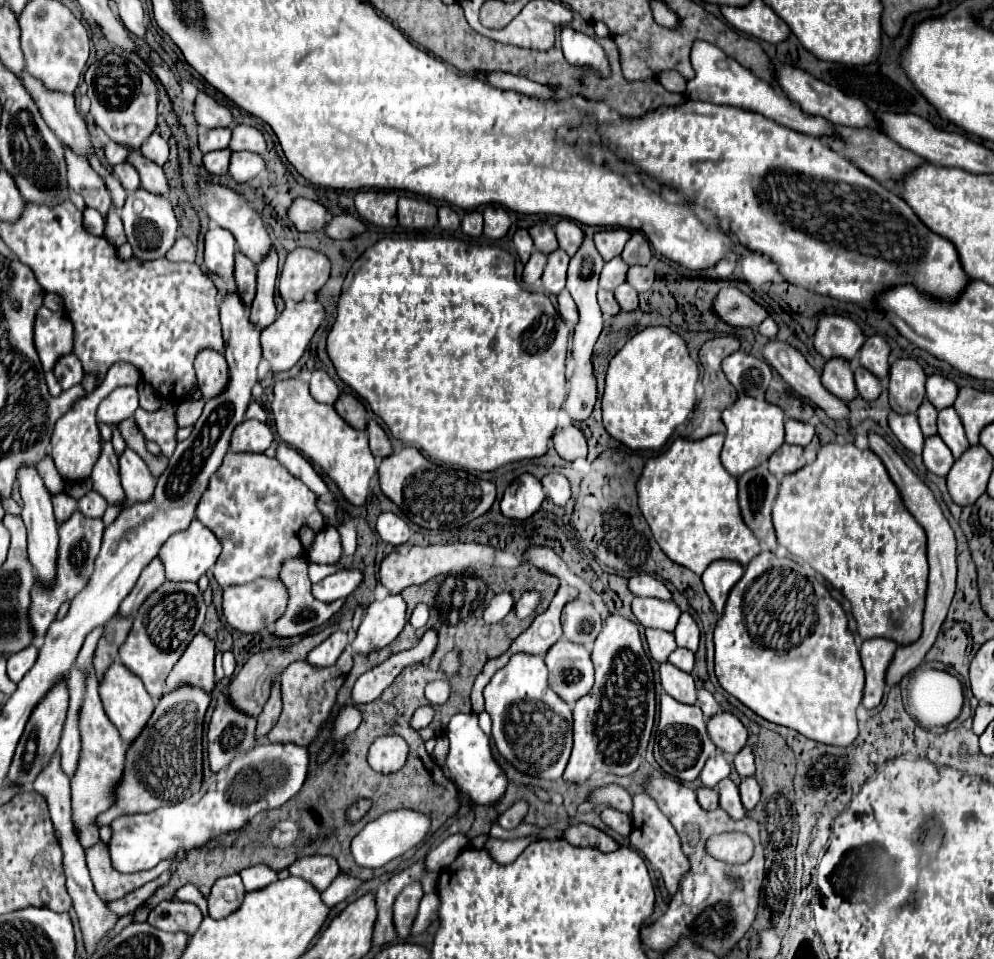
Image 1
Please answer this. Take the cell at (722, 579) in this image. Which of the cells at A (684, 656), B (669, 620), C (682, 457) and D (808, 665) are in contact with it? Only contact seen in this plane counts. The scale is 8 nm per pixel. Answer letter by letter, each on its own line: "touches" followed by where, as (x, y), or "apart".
A: apart
B: apart
C: touches (723, 559)
D: touches (732, 588)

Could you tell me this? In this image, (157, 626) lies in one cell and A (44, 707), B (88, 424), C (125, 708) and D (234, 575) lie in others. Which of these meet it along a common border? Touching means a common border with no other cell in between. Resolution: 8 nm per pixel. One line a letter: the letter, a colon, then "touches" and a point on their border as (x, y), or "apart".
A: apart
B: apart
C: touches (138, 678)
D: apart

